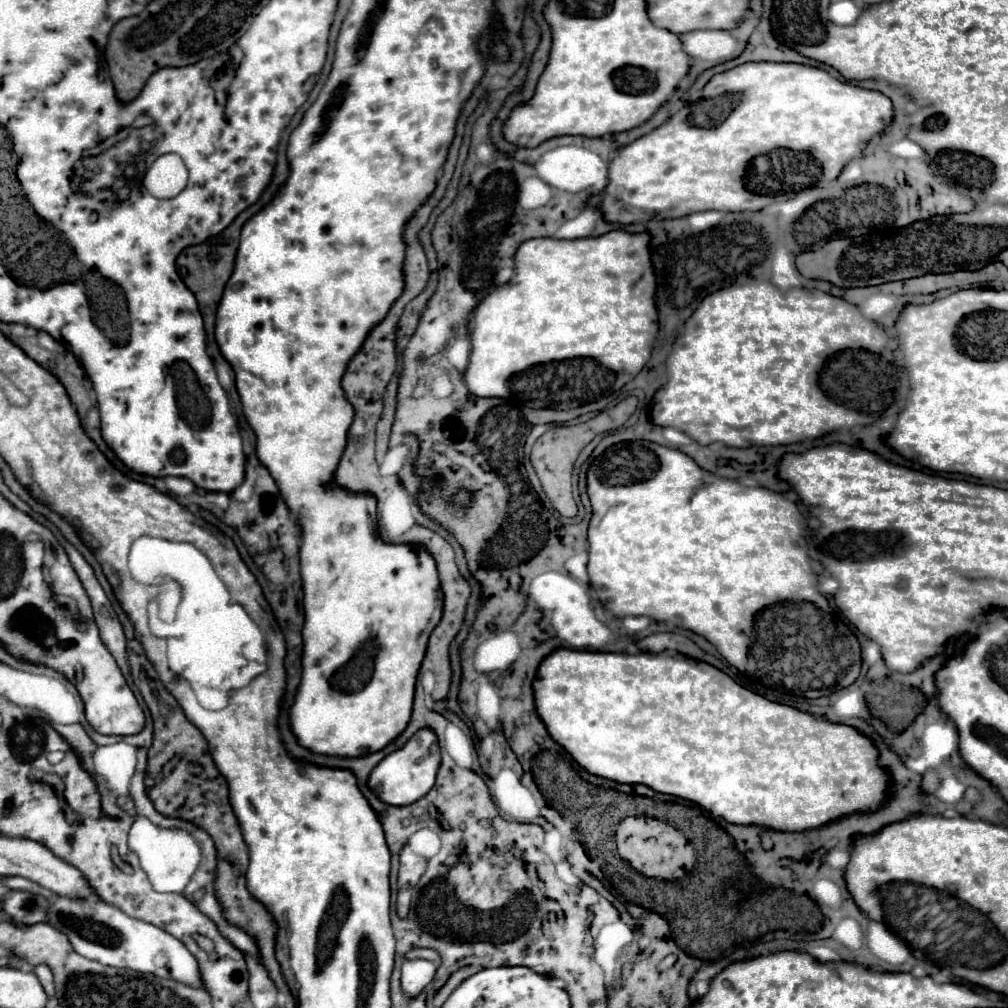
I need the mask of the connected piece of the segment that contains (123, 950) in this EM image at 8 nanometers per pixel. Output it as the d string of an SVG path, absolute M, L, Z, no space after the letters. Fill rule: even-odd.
M58 898L56 906L50 904L50 924L56 926L56 920L60 922L58 930L68 934L74 950L90 960L96 960L106 966L128 968L142 974L156 974L160 978L176 980L196 990L206 990L196 958L178 938L174 938L172 934L168 934L158 926L152 926L148 922L124 914L120 908L112 904L94 898L84 902Z

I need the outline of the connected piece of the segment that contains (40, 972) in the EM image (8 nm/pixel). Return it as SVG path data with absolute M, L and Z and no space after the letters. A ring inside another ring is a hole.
M38 964L38 966L34 968L34 974L40 978L46 994L52 998L52 996L54 996L54 974L52 974L52 970L50 970L46 964Z

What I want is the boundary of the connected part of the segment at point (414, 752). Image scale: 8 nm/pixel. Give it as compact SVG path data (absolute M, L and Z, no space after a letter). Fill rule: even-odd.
M422 728L400 750L388 754L376 766L376 770L372 770L372 778L368 780L368 786L376 790L380 800L394 806L406 806L420 800L432 790L438 768L440 768L440 746L438 746L436 732L432 728Z

